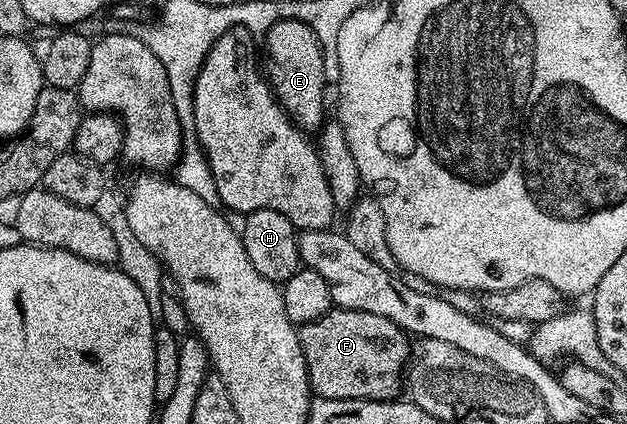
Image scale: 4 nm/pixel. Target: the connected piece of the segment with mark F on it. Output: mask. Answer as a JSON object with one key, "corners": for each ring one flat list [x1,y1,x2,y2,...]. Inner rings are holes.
{"corners":[[334,307,320,319,301,326,298,338,314,397,392,401,399,396,412,341,399,325,392,323,392,319,368,311]]}

